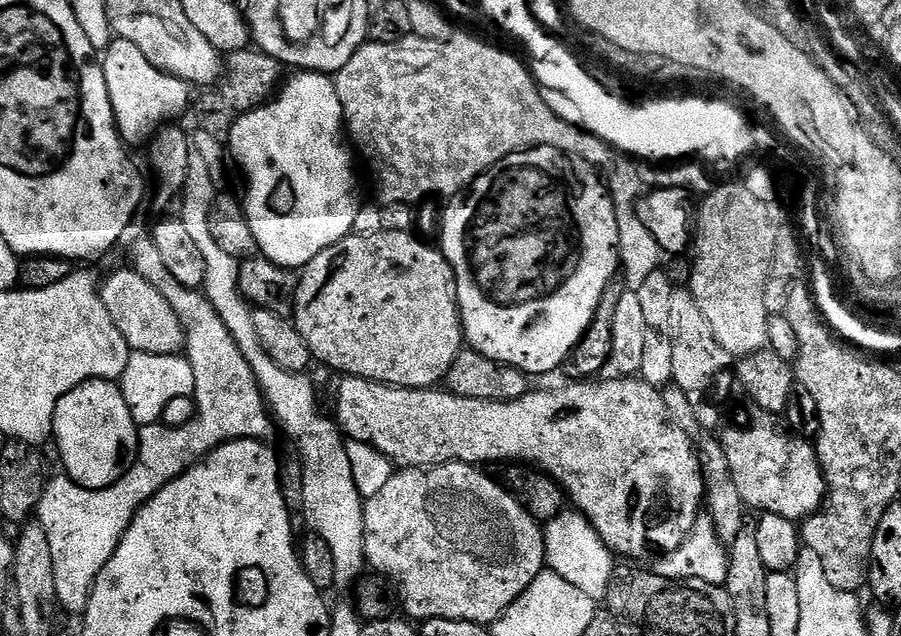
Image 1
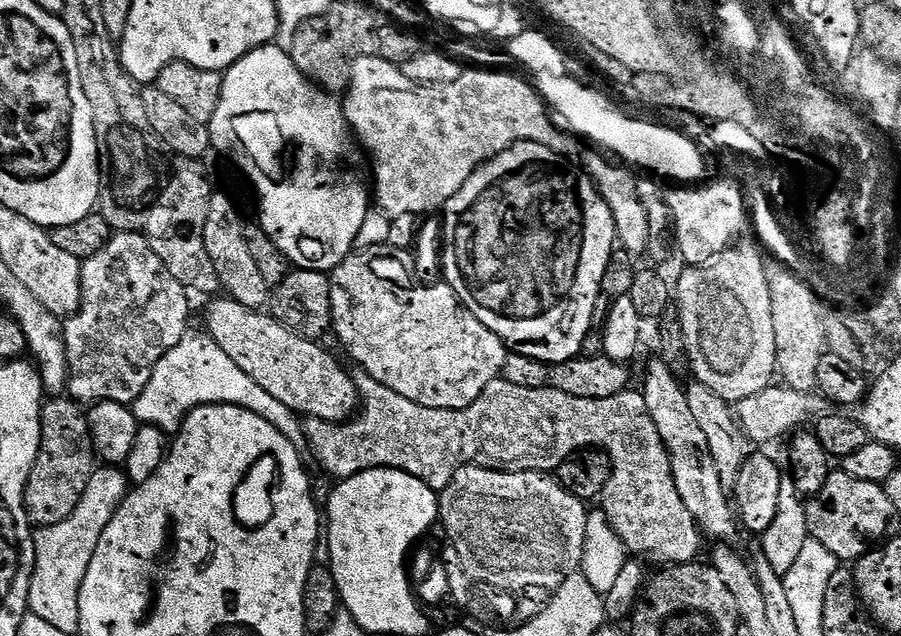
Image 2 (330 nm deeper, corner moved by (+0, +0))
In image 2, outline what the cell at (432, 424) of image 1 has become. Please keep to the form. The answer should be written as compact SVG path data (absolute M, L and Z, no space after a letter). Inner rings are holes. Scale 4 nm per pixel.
M231 298L216 300L208 308L207 335L212 337L218 346L236 363L245 374L250 374L262 390L266 390L273 398L278 398L282 406L290 406L290 410L301 418L325 420L331 424L339 424L351 420L361 407L360 392L356 389L353 373L347 372L330 353L323 343L307 340L294 334L285 324L280 324L271 314L264 310L247 308L242 302L234 302Z

